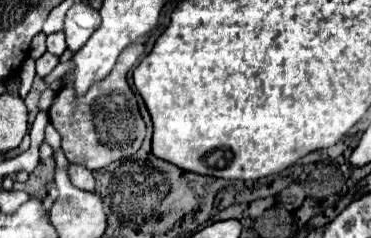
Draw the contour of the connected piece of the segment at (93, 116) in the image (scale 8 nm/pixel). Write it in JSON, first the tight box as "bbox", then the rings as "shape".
{"bbox":[49,43,147,171],"shape":[[[133,43],[127,47],[119,55],[113,71],[105,79],[91,85],[83,97],[75,97],[75,89],[61,89],[57,93],[49,109],[49,119],[61,135],[61,147],[69,163],[77,163],[89,171],[95,171],[139,151],[147,129],[139,113],[137,95],[127,83],[127,73],[131,67],[135,67],[143,53],[143,43]]]}

